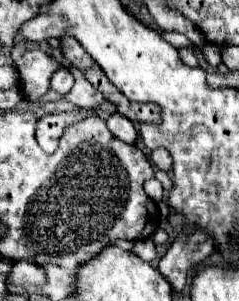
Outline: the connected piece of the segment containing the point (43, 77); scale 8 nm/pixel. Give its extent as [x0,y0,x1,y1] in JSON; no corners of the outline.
[16,49,60,101]

